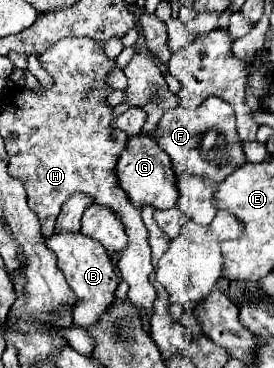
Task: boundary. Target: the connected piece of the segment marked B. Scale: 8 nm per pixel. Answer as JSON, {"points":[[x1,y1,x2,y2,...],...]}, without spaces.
{"points":[[66,232,54,234,54,236,46,238,46,246,50,250,54,250,54,254,58,258,58,268,64,272,70,290,80,298,80,304,76,304,76,308,74,308,74,324,80,328,94,326,116,300,114,292,120,282,116,276,116,268,110,262,106,250,102,248,102,244,98,244,96,240,92,240,80,232,78,234,66,234]]}

